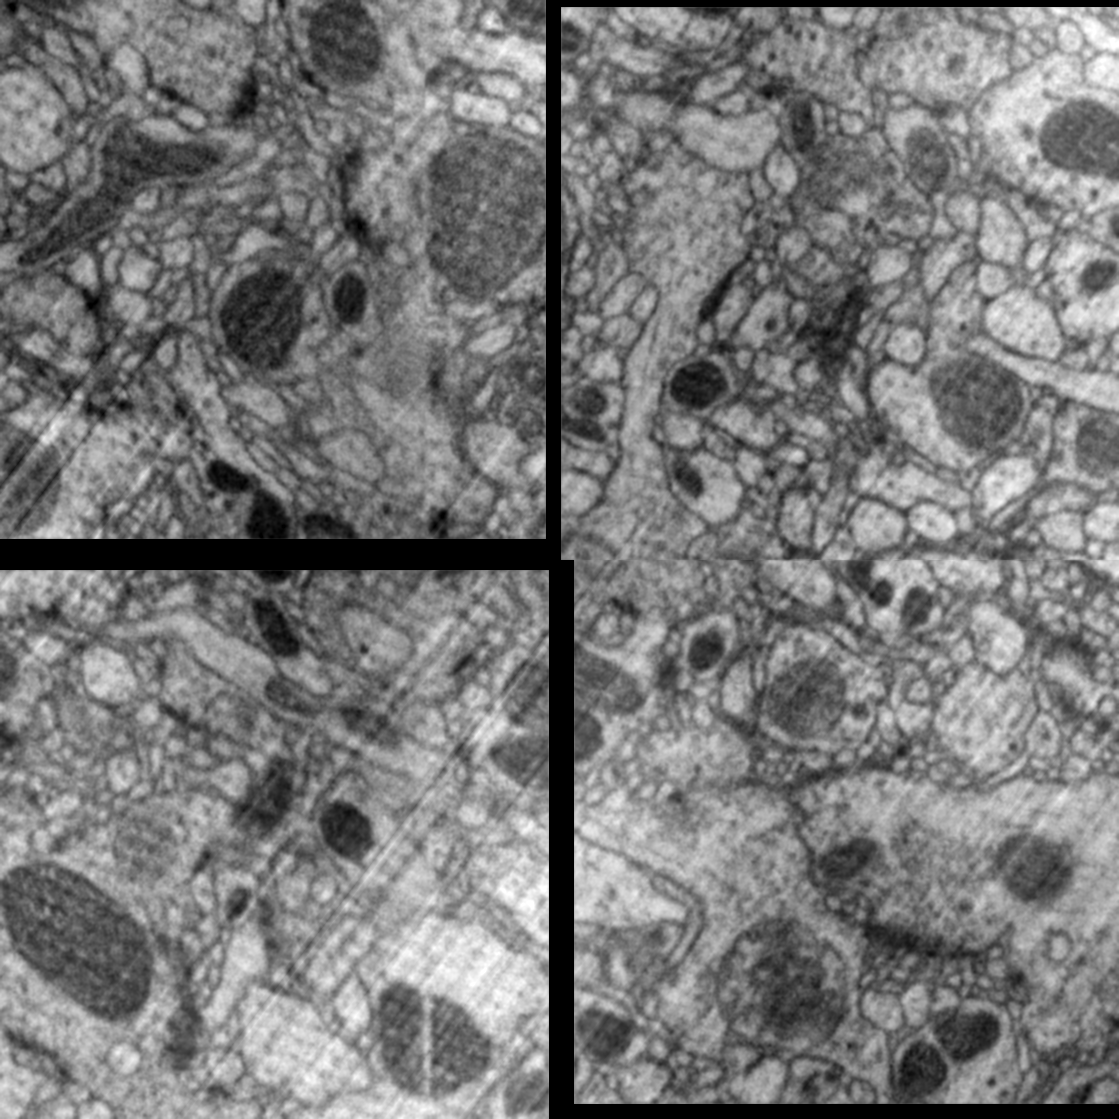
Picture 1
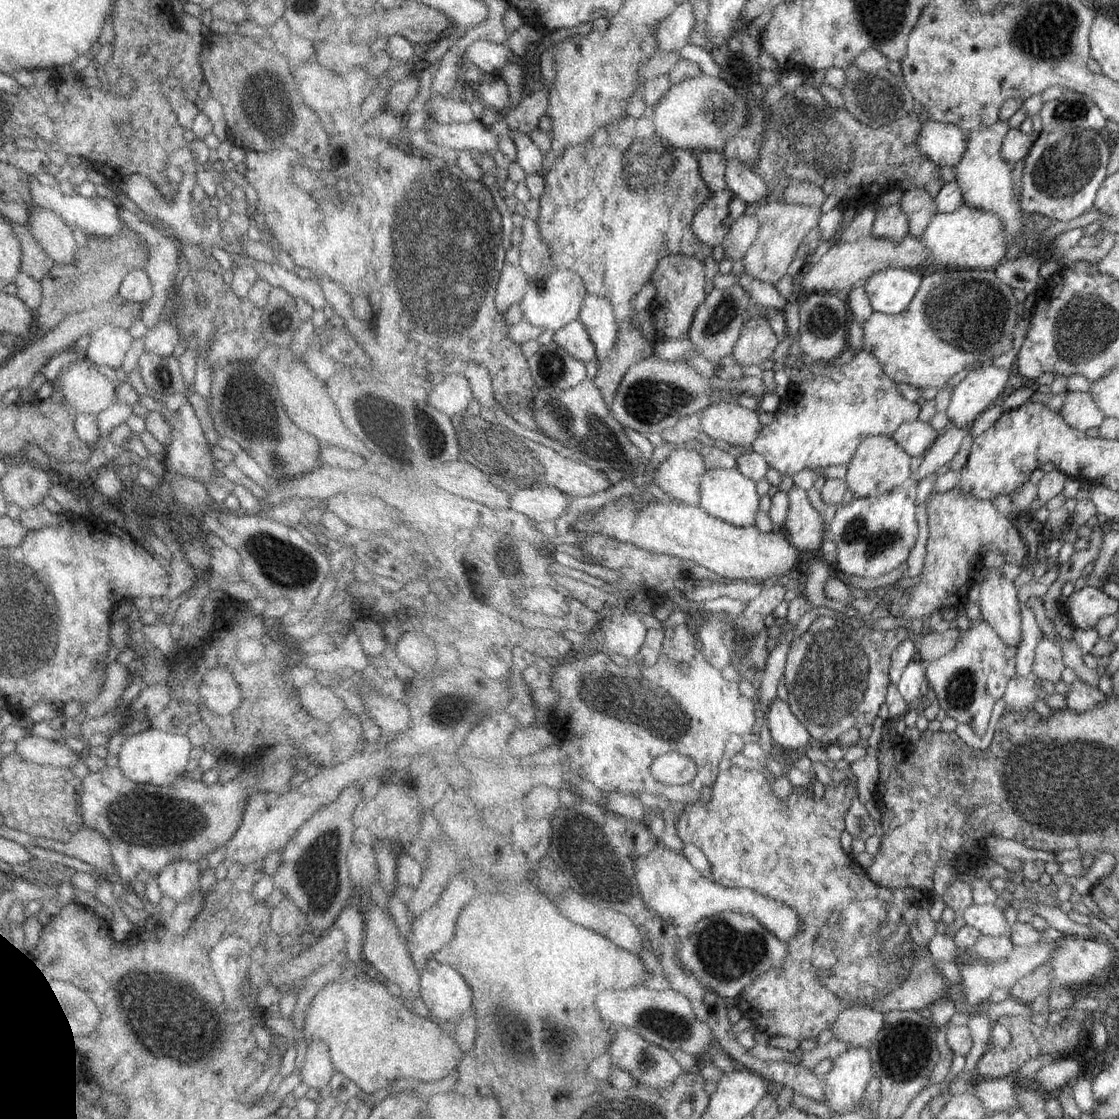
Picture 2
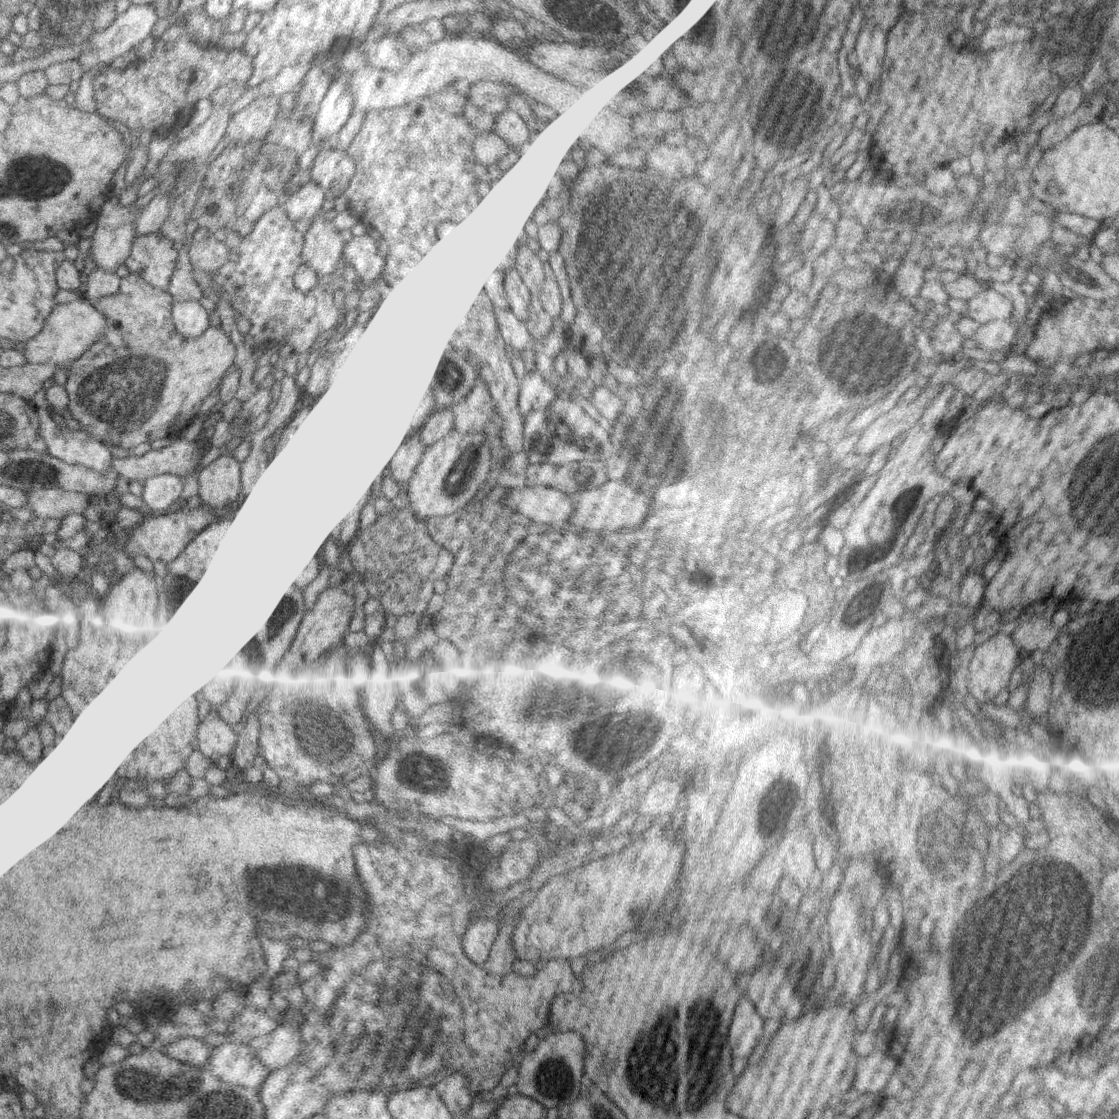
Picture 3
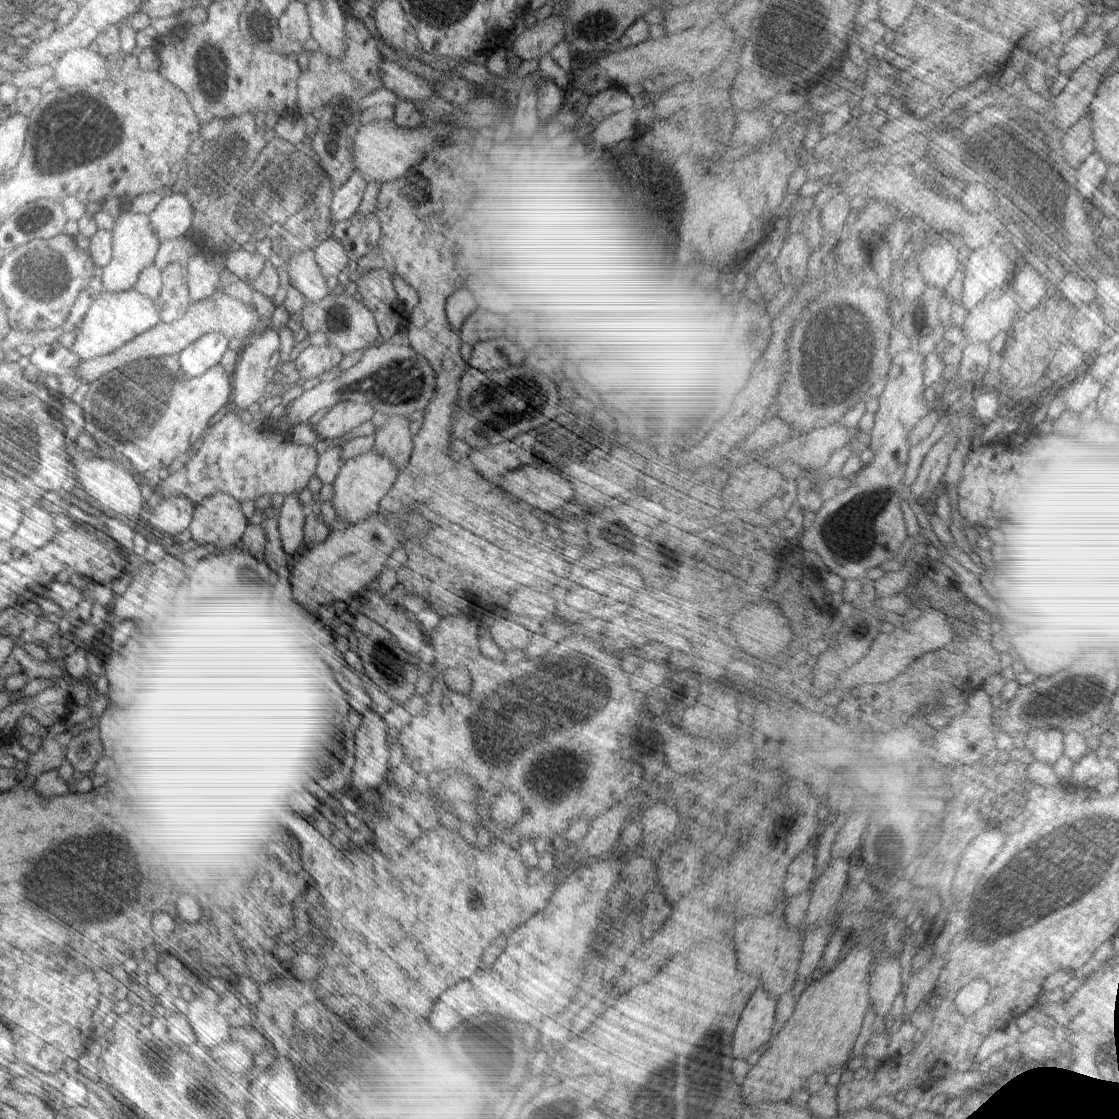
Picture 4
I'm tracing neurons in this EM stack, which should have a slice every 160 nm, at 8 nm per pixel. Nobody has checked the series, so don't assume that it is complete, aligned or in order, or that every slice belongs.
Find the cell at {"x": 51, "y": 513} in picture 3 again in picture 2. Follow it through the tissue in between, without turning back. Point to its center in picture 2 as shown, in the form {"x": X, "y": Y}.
{"x": 1079, "y": 408}

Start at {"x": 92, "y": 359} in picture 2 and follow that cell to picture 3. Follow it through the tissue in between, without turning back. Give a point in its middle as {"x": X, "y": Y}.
{"x": 990, "y": 306}

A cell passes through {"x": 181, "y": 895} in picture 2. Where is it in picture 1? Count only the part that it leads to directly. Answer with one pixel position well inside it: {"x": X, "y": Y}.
{"x": 123, "y": 769}

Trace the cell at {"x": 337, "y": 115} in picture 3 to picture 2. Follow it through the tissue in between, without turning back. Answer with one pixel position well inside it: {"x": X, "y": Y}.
{"x": 741, "y": 178}

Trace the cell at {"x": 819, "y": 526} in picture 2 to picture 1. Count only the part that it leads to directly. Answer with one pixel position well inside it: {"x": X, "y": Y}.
{"x": 797, "y": 519}

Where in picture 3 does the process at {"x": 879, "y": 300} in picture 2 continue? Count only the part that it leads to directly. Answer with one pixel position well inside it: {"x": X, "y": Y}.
{"x": 189, "y": 323}

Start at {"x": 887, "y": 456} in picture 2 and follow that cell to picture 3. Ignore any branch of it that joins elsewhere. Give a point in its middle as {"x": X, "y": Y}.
{"x": 218, "y": 485}

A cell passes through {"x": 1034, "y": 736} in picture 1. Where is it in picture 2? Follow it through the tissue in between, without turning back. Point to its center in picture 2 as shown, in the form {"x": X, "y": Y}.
{"x": 1049, "y": 665}

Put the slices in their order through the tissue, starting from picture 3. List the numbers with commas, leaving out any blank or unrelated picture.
3, 1, 4, 2

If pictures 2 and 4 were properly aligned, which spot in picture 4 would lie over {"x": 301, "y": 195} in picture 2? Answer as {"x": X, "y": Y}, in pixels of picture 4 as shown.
{"x": 770, "y": 140}

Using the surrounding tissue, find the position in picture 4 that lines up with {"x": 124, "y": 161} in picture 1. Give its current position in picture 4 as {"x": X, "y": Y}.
{"x": 1022, "y": 156}

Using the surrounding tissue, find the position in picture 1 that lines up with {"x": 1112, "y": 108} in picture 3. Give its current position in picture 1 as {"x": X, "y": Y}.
{"x": 2, "y": 39}

